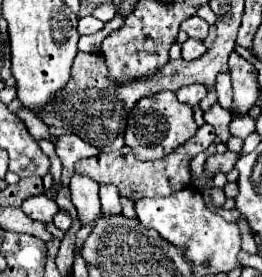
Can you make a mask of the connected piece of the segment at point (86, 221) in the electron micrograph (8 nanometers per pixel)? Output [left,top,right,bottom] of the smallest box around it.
[69,174,101,226]

